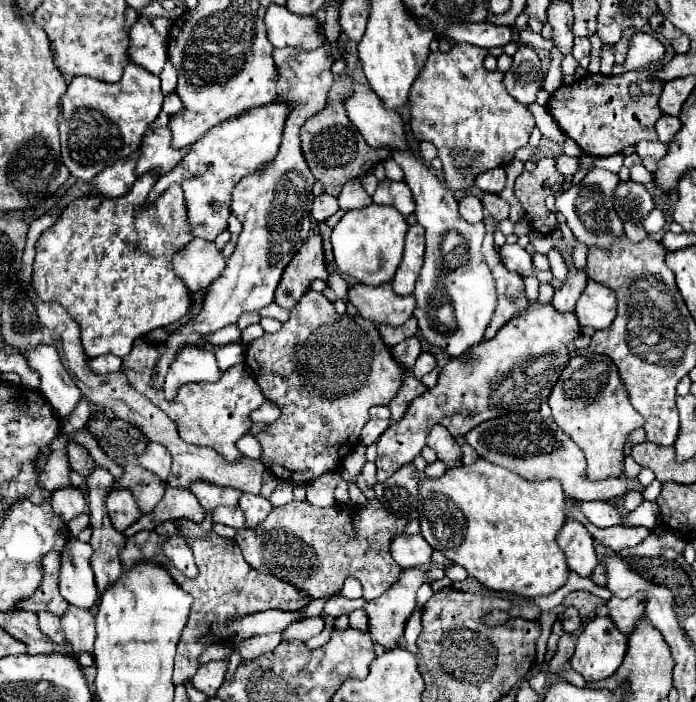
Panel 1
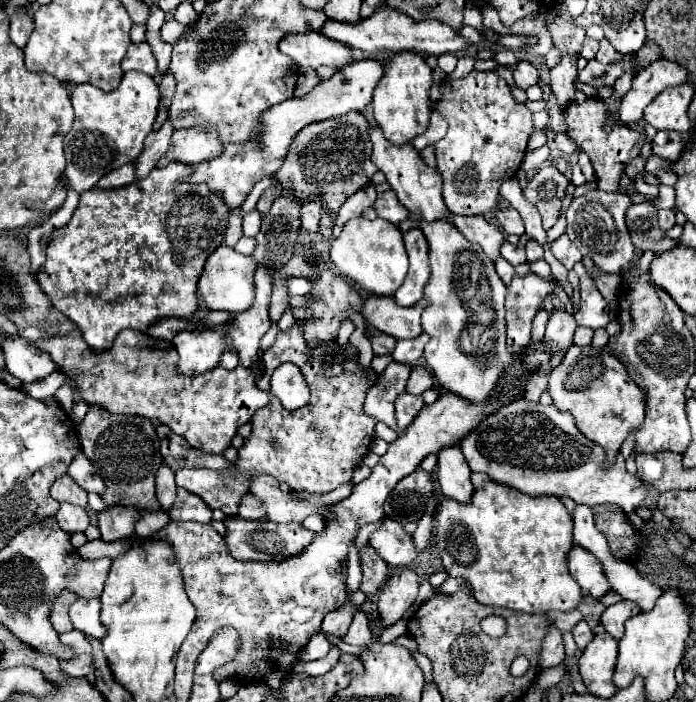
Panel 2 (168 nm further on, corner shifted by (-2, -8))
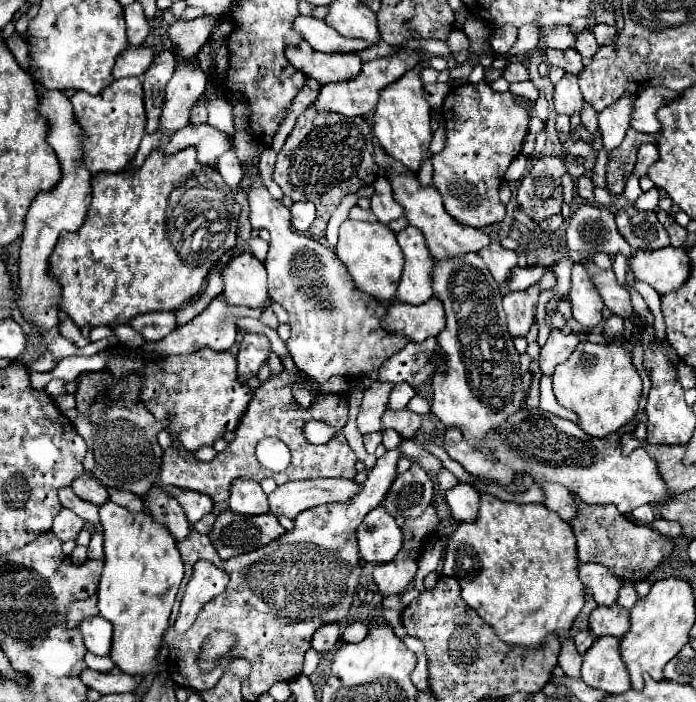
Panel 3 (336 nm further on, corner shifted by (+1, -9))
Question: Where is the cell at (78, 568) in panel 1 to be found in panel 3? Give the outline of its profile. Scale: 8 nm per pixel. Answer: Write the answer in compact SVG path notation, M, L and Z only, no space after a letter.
M88 617L82 621L80 631L84 635L86 649L94 655L108 655L112 647L112 625L104 617Z

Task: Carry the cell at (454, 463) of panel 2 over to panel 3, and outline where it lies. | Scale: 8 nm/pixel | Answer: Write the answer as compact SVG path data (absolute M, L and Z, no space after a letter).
M458 483L446 493L446 503L450 505L452 519L456 523L474 523L478 517L478 491L468 483Z

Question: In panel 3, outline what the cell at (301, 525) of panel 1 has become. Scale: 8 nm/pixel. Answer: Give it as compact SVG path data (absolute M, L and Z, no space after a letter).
M224 509L216 515L208 537L216 547L218 555L222 559L230 559L234 555L254 551L284 533L286 529L276 521L272 513L246 517Z

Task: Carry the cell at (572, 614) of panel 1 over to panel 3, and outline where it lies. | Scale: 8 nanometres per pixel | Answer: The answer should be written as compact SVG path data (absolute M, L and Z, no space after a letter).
M578 631L578 633L574 633L574 643L576 643L578 653L584 655L592 647L592 643L594 643L592 631Z

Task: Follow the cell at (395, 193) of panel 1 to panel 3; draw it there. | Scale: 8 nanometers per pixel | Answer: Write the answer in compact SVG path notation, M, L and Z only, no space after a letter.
M378 177L372 187L374 187L372 211L374 211L374 215L378 217L380 223L390 223L390 221L404 215L404 209L402 209L402 205L396 203L390 181L386 177Z

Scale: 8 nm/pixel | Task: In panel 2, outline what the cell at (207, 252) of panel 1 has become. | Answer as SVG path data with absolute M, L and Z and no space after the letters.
M219 246L205 262L203 274L197 284L197 292L203 298L205 306L209 310L229 310L229 312L247 310L253 304L253 272L255 272L255 268L257 268L257 264L251 256L237 254L229 246Z

